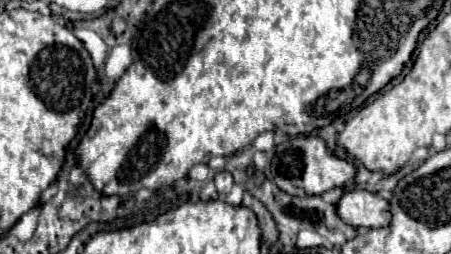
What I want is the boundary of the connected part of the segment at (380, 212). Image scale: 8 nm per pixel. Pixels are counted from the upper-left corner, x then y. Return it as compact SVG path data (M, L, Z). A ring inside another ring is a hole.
M366 190L344 192L336 202L336 212L354 228L382 228L390 222L388 200Z

